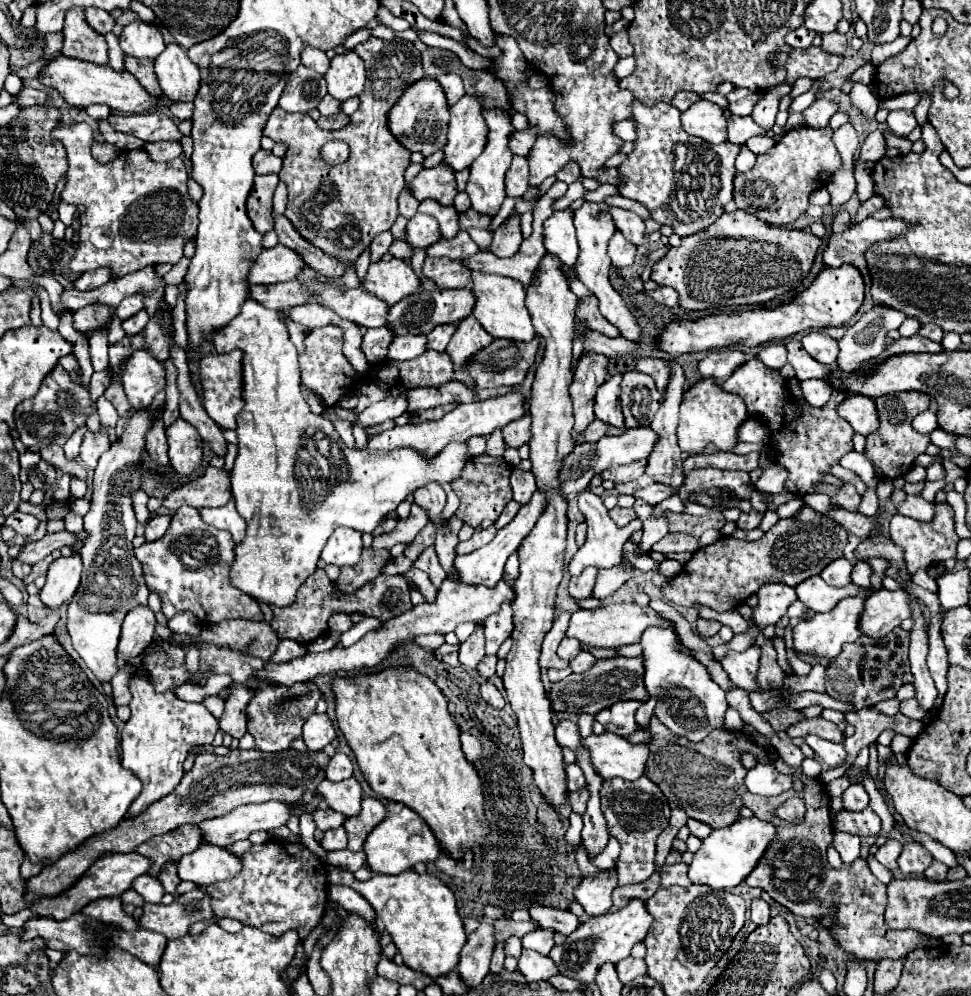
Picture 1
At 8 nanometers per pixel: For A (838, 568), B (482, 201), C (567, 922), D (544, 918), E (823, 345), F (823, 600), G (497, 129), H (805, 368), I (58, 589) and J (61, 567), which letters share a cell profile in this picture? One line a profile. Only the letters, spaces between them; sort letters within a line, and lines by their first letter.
A
B G
C D
E
F
H
I J

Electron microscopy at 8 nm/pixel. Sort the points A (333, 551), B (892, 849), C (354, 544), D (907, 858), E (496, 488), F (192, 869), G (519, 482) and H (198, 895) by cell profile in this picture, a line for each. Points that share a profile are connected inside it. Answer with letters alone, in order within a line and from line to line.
A C
B
D
E
F
G
H

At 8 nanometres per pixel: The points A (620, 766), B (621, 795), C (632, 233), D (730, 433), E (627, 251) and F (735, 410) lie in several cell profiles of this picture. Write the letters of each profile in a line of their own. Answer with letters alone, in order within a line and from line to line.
A
B
C
D F
E

